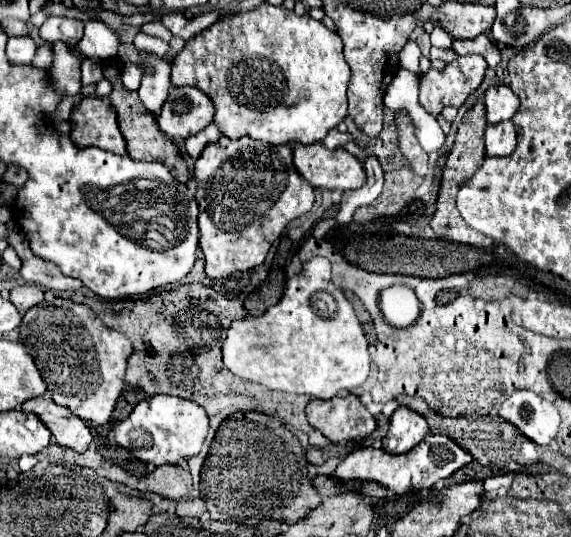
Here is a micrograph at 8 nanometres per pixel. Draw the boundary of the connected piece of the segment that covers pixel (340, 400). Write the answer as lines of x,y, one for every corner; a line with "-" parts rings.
336,396
330,400
312,398
306,406
312,428
320,430
332,444
366,438
374,432
376,420
358,396

